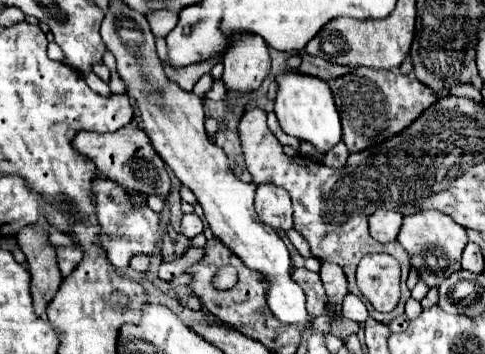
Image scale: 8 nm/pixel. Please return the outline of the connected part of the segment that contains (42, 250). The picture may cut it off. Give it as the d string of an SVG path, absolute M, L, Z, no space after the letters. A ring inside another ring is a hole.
M39 222L31 228L21 228L17 236L17 244L27 256L31 274L31 296L35 304L33 308L37 316L45 314L47 304L51 302L51 298L63 282L63 276L55 260L55 248L49 246L49 236L43 234L43 230L47 230L47 222Z

